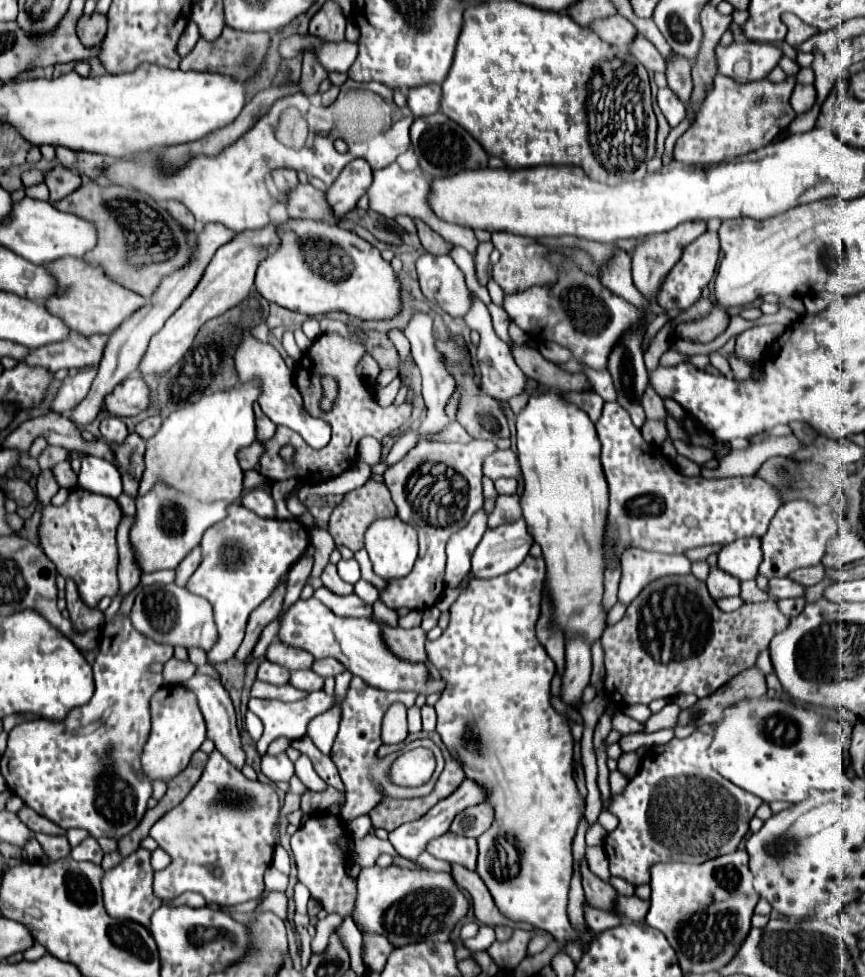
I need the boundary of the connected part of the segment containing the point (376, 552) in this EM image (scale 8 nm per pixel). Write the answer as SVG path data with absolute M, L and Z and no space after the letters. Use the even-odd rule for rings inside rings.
M397 515L373 521L365 531L365 549L379 577L405 577L417 559L417 531Z

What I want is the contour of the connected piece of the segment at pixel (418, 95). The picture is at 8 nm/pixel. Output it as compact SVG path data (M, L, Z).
M421 85L409 91L409 109L417 115L433 115L439 111L441 103L441 85Z

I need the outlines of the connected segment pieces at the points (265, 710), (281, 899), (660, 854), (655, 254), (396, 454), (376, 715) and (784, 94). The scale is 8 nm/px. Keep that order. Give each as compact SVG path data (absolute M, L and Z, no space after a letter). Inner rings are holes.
M313 691L307 699L297 703L281 703L271 699L251 699L249 711L253 711L263 721L263 737L257 741L259 755L265 755L269 743L277 737L301 739L307 731L309 721L325 713L333 705L333 695L325 691Z
M271 892L256 908L255 912L271 911L286 920L288 917L288 899L285 893Z
M695 731L685 739L673 737L665 745L655 745L649 757L643 759L643 767L627 785L621 795L615 795L609 811L619 817L619 827L611 831L603 843L609 857L611 875L629 881L631 885L645 885L651 881L649 869L661 861L683 861L683 863L705 863L713 857L733 853L749 831L749 821L757 807L763 803L757 795L725 781L705 759L705 751L711 745L711 735ZM663 777L665 777L665 815L663 815Z
M687 221L685 225L677 225L677 229L671 229L669 233L655 233L645 239L639 239L641 245L637 245L637 249L633 251L633 283L649 301L655 301L653 299L655 291L659 289L665 275L681 257L683 247L695 241L701 233L705 233L705 229L707 229L707 221Z
M415 309L413 315L411 315L409 325L405 327L405 337L407 337L409 343L411 343L411 357L415 359L415 363L419 365L421 375L423 375L423 399L425 399L425 407L427 407L427 417L425 417L425 421L423 421L417 429L409 429L407 433L403 433L403 435L395 441L395 445L391 447L391 451L389 451L389 455L387 455L387 463L389 463L389 465L397 463L397 461L399 461L409 449L413 449L421 439L427 439L429 435L435 435L435 433L443 431L443 429L447 427L447 423L449 423L447 415L445 415L445 403L447 403L447 399L453 395L455 381L453 381L451 375L445 371L445 363L441 361L441 355L439 355L439 351L435 349L435 339L433 339L431 323L433 323L433 319L431 319L429 315L425 315L425 313L421 313L421 311Z
M353 677L351 679L349 693L347 693L345 701L341 703L341 709L343 709L341 727L339 727L337 739L333 743L333 749L331 749L331 759L337 765L339 775L341 775L341 781L345 785L347 803L341 809L341 817L343 817L345 823L353 821L355 817L359 817L363 813L369 813L373 807L377 807L381 803L383 797L411 799L411 797L425 797L425 795L431 793L431 789L433 789L439 773L442 773L445 766L442 752L434 743L431 742L429 748L435 755L435 759L437 759L437 769L435 769L433 777L423 787L419 787L419 789L407 789L405 791L405 789L399 789L393 783L389 783L387 773L396 756L377 757L377 750L381 747L381 719L383 719L387 707L391 703L395 703L395 701L401 701L401 703L405 703L405 705L411 707L415 703L415 699L417 699L417 693L413 693L413 691L389 693L389 691L383 691L383 689L377 689L377 687L367 685L359 677Z
M717 75L713 91L697 115L697 123L677 139L675 159L687 165L713 165L769 145L795 119L795 111L789 103L793 87L793 77L777 85L743 85L739 99L739 83L731 77Z

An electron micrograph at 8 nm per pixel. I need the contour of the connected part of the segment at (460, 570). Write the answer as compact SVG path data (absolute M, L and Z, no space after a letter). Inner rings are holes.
M479 509L471 521L447 543L447 571L445 571L445 583L449 587L457 587L461 579L471 571L471 555L475 547L479 545L483 533L487 531L487 513L485 509Z

